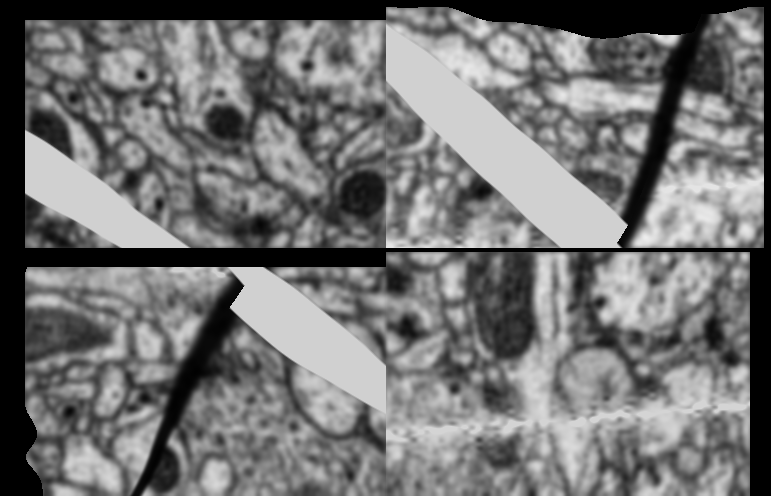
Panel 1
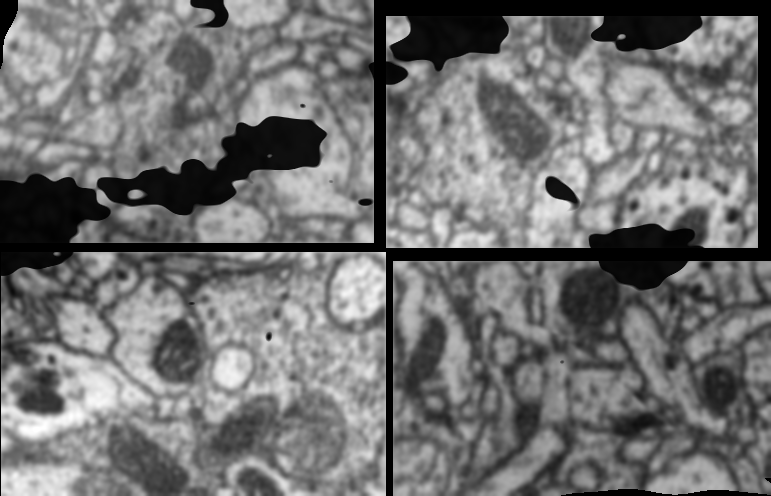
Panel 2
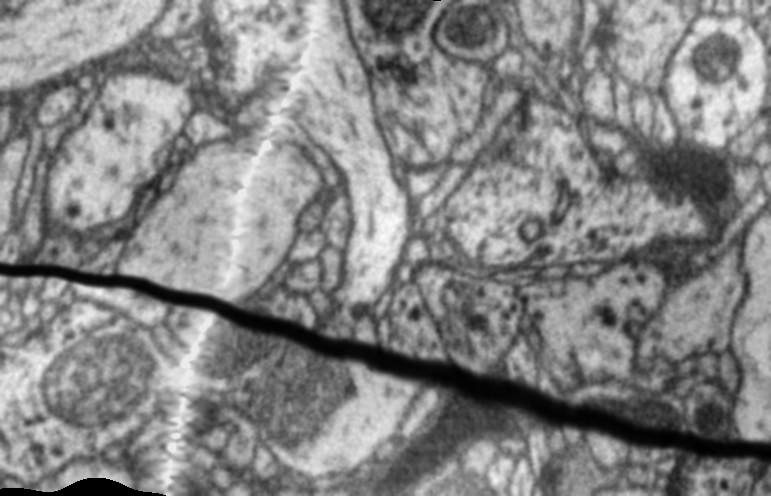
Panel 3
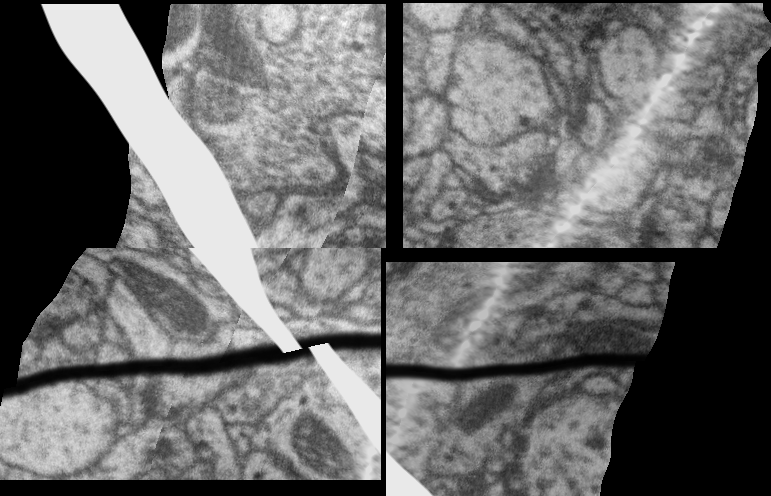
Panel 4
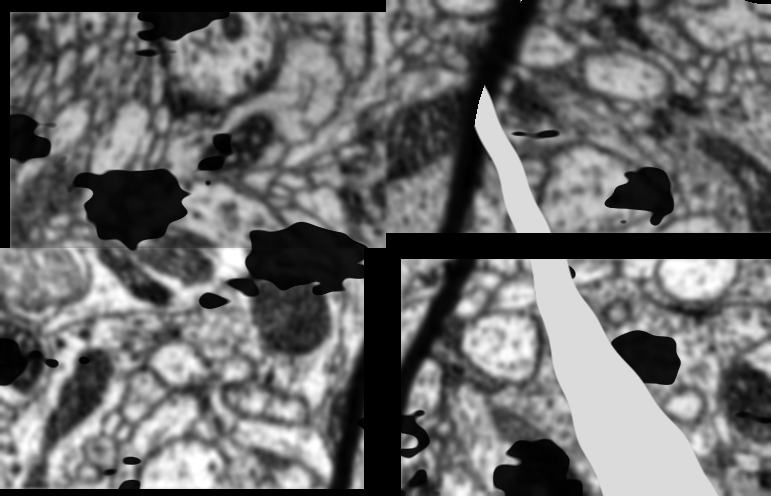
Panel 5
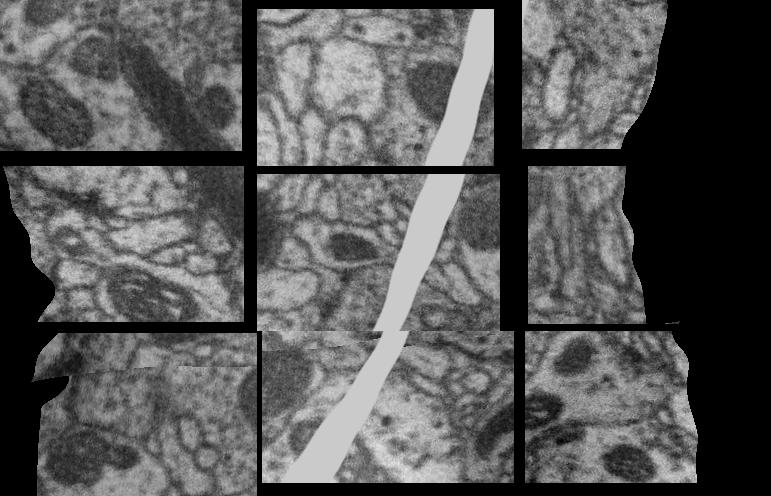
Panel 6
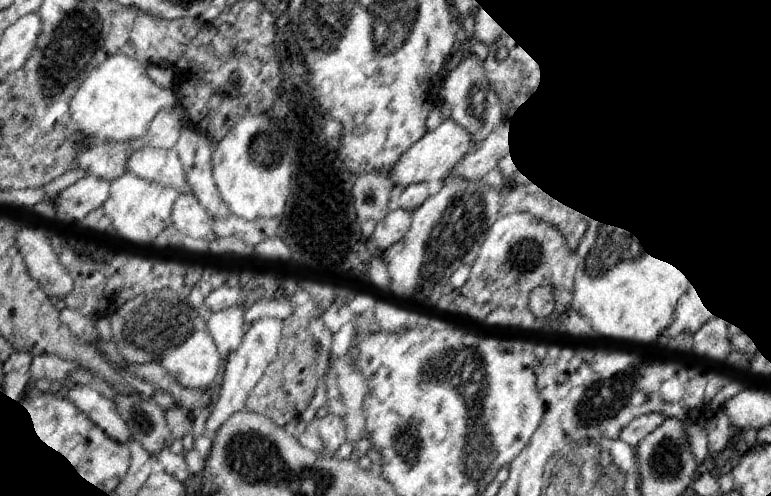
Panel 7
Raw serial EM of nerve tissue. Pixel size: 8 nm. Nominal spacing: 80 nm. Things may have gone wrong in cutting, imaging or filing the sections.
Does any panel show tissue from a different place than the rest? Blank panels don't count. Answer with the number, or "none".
3

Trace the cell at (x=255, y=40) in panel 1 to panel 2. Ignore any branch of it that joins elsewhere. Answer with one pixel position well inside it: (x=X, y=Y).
(x=597, y=218)

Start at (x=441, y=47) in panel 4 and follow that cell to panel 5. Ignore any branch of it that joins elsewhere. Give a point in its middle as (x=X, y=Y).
(x=639, y=264)

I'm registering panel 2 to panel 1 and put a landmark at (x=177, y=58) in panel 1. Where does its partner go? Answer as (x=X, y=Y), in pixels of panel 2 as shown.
(x=536, y=234)

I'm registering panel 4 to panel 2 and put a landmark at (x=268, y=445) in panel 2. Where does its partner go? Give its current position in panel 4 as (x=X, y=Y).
(x=203, y=49)

